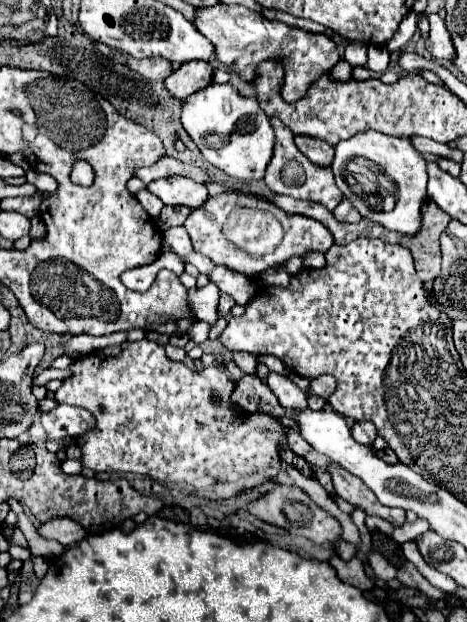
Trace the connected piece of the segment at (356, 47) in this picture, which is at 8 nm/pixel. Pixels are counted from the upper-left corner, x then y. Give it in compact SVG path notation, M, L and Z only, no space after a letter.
M353 42L345 48L345 60L351 66L365 66L367 64L367 46L361 42Z

